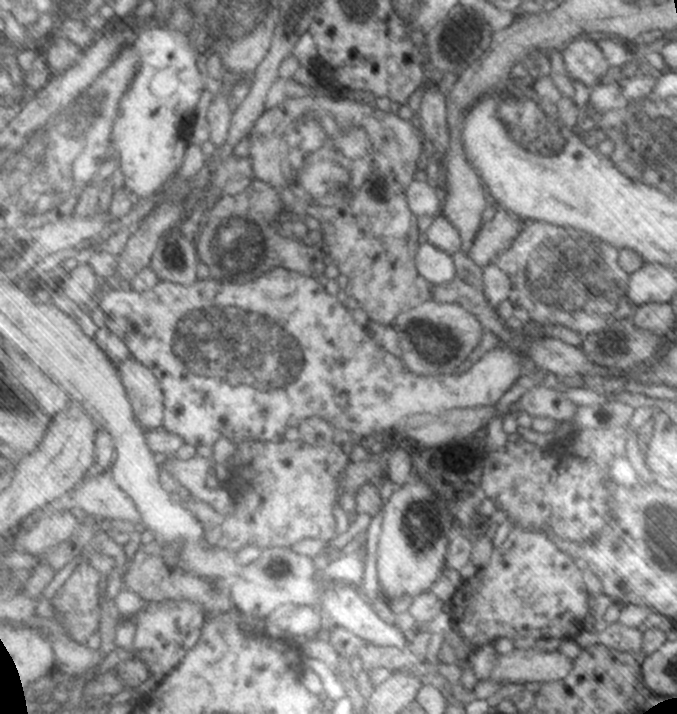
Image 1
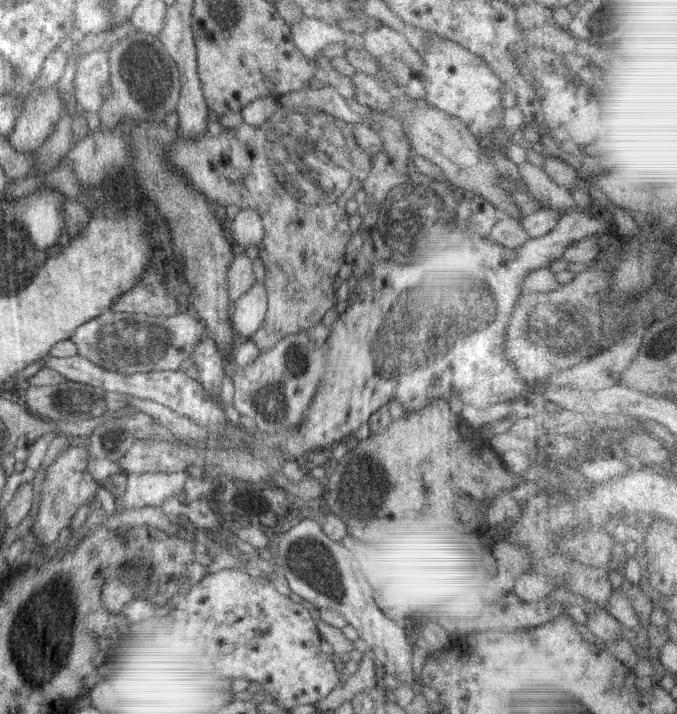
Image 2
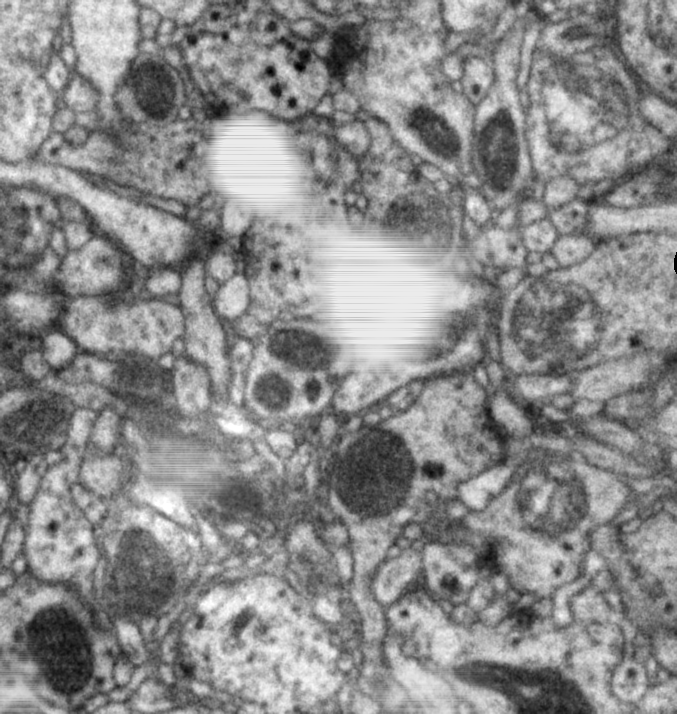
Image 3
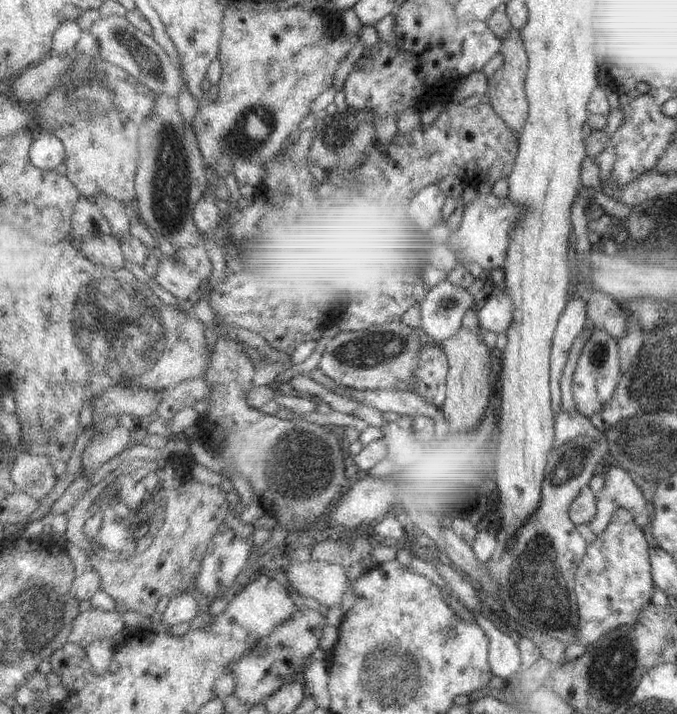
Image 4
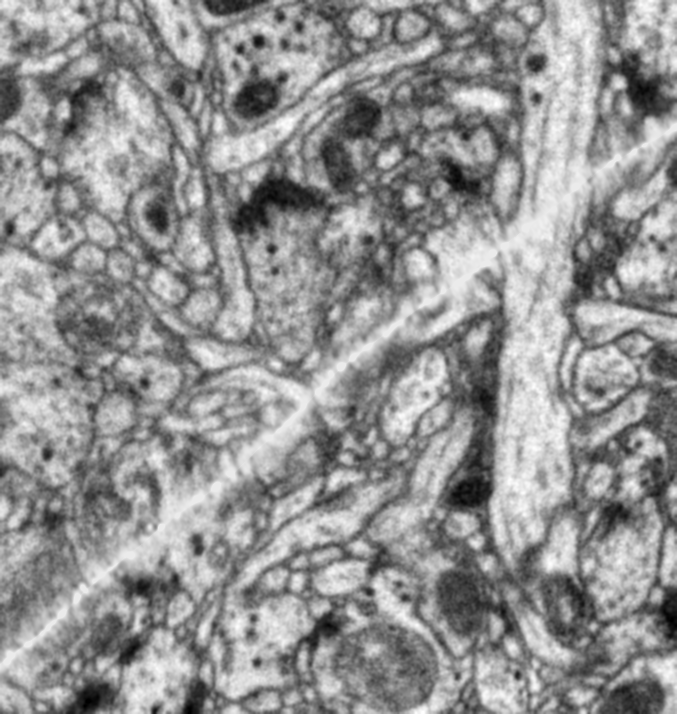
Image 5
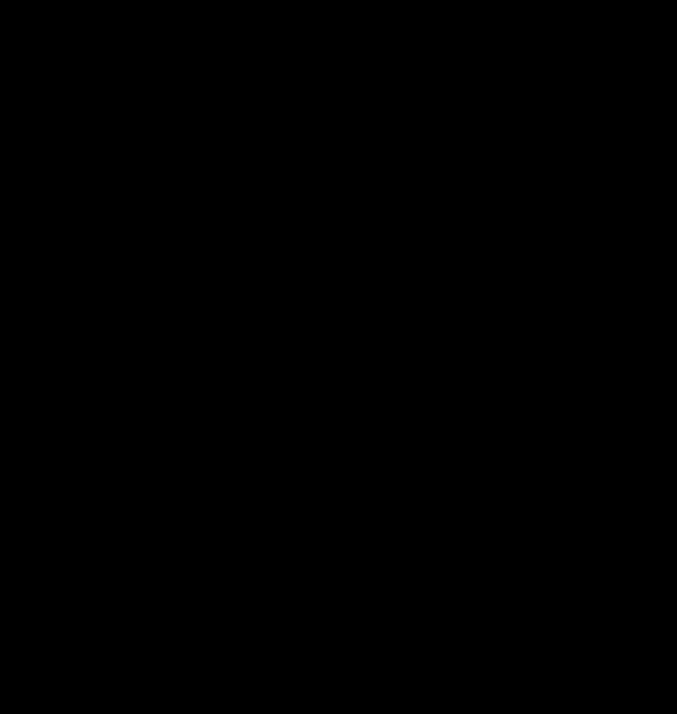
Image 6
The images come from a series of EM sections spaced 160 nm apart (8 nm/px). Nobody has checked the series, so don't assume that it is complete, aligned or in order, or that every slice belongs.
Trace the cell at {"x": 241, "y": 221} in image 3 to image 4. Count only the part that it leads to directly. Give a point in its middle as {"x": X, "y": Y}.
{"x": 427, "y": 209}

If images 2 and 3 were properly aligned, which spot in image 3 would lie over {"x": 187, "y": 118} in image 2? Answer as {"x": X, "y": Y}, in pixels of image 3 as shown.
{"x": 185, "y": 122}

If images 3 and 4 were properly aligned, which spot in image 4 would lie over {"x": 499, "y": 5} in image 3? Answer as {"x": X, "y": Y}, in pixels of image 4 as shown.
{"x": 171, "y": 1}

